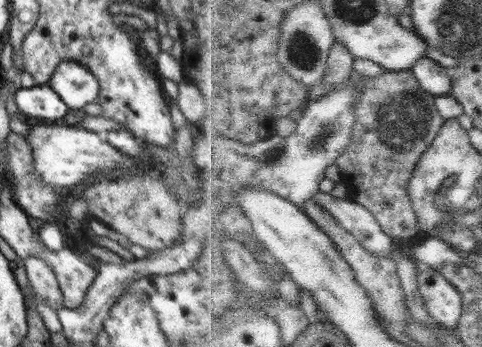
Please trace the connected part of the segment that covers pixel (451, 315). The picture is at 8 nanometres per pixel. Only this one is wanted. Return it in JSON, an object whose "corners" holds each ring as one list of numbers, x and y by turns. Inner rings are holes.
{"corners":[[423,266,419,273,419,282,434,324,448,329,459,328,464,313,464,299,443,270]]}

